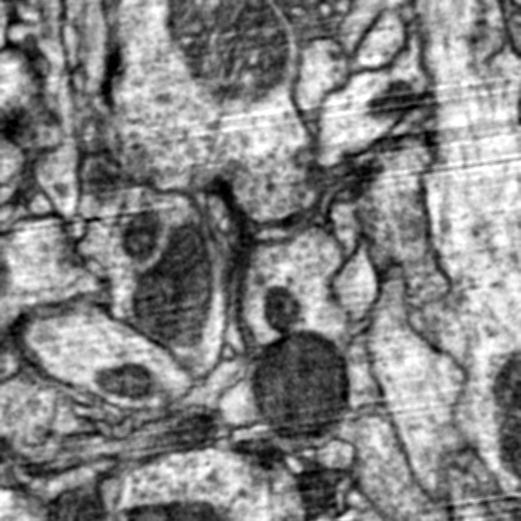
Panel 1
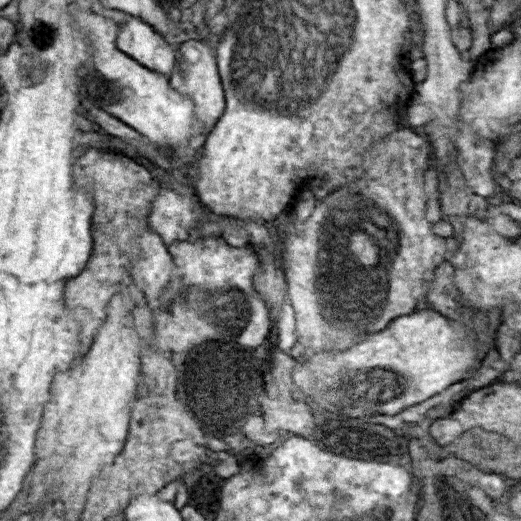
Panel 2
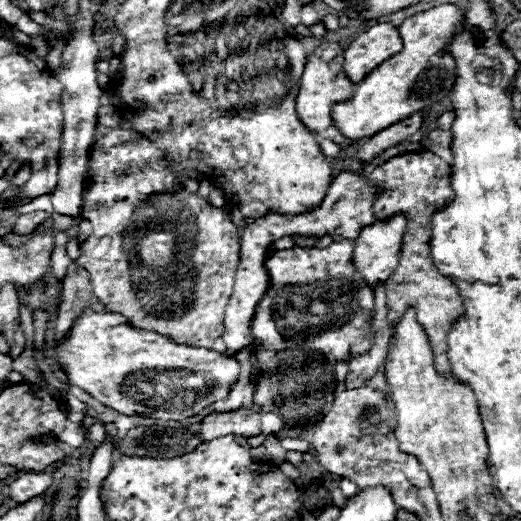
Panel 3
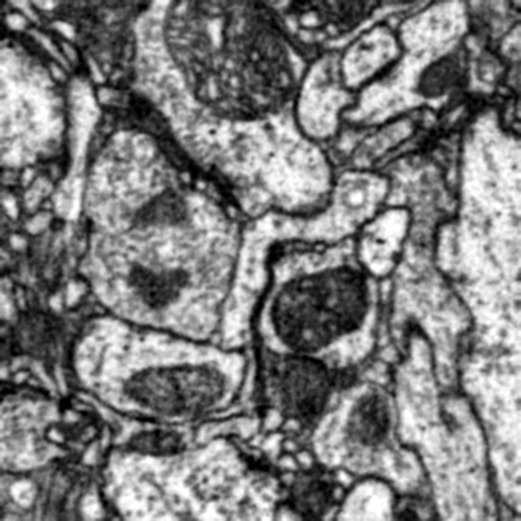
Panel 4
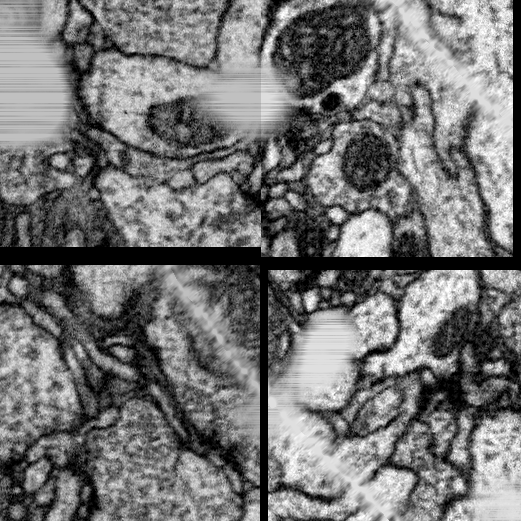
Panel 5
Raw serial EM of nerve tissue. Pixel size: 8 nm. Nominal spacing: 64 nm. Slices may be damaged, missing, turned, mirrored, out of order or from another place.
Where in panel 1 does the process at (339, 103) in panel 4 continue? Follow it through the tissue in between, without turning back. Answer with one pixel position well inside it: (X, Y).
(321, 66)

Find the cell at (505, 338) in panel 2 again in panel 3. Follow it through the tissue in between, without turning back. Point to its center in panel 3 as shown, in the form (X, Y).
(5, 314)

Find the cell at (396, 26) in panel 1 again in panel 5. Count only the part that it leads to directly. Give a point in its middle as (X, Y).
(373, 325)

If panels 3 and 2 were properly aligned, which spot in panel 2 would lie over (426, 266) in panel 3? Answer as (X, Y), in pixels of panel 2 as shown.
(94, 266)

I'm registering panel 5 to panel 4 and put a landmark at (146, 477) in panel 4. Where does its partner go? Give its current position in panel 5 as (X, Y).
(150, 208)

